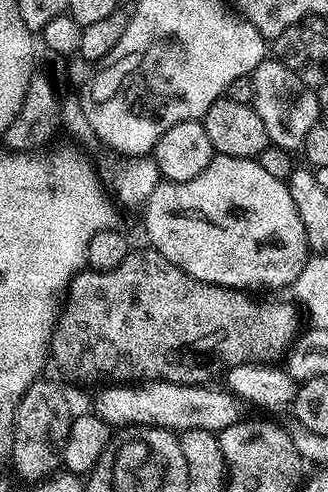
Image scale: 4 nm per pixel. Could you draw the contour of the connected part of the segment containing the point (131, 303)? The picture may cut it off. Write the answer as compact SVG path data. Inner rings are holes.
M151 247L145 249L134 248L115 267L115 271L95 271L86 268L76 273L73 282L63 298L63 308L57 314L57 325L53 328L53 337L49 341L51 361L58 365L73 381L101 381L100 383L144 383L147 381L166 381L167 383L179 383L180 385L209 385L212 377L222 369L228 370L234 365L260 365L262 363L277 363L286 356L287 350L292 346L298 336L296 304L288 305L285 301L252 301L248 292L240 289L229 289L225 285L208 285L175 267L171 259L163 259Z

